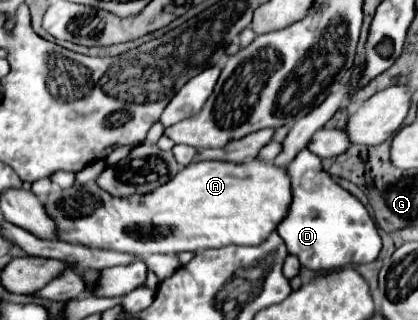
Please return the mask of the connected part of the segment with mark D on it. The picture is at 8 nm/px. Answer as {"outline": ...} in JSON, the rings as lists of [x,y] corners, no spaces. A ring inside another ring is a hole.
{"outline":[[[306,147],[290,161],[288,171],[294,199],[286,219],[278,225],[278,235],[284,239],[288,253],[296,255],[300,265],[312,271],[332,271],[350,263],[372,263],[382,249],[382,241],[366,207],[336,185],[332,177],[324,173],[320,157],[312,155]]]}

